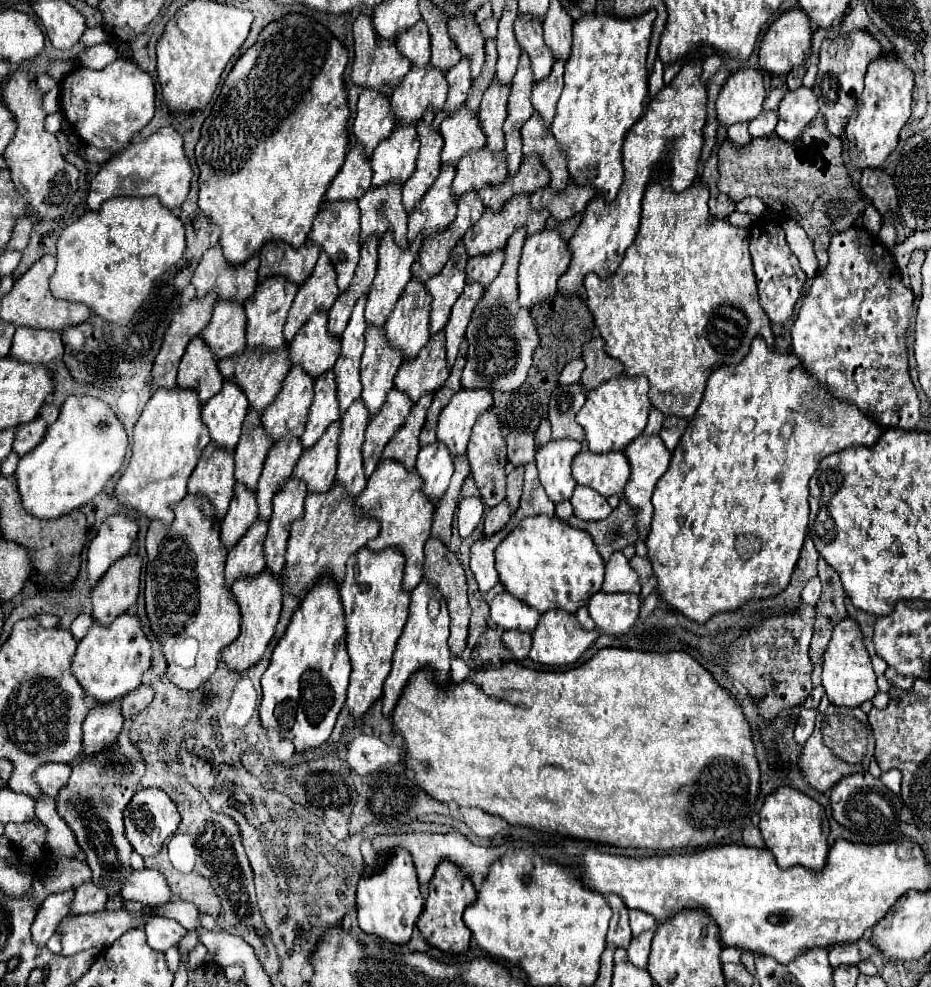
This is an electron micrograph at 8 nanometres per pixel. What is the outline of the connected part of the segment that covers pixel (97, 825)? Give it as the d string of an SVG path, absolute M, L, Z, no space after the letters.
M140 684L134 692L126 694L126 714L124 714L124 730L118 738L118 742L112 748L106 748L104 752L86 758L80 756L78 762L74 762L74 772L68 780L68 784L58 794L56 810L66 820L66 824L72 828L78 846L86 854L86 862L92 870L92 880L102 884L108 890L108 896L120 896L120 886L130 876L130 854L132 846L124 836L124 822L122 812L134 792L140 788L140 778L144 776L144 762L140 752L134 748L134 744L128 738L128 726L130 718L144 710L154 698L154 688L150 684Z

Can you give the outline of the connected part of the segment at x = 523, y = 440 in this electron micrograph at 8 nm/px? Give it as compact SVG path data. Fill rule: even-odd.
M530 432L508 434L508 436L506 436L506 444L508 444L508 460L510 460L514 466L528 464L528 462L534 460L534 454L536 454L534 434L530 434Z

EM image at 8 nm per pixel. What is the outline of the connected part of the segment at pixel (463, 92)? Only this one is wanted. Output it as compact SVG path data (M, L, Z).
M462 58L454 68L450 68L446 78L448 78L448 84L450 84L450 92L448 92L446 104L442 108L444 118L448 118L450 112L454 112L458 106L462 106L466 96L468 96L468 90L470 90L470 84L472 84L470 62L466 58Z

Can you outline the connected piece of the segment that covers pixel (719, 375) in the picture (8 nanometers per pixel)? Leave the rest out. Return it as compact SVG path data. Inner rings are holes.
M756 336L752 340L750 352L744 356L742 362L728 364L728 366L716 368L712 372L712 376L708 378L706 390L704 390L702 404L698 406L696 414L690 418L686 432L682 434L678 446L674 448L670 468L662 474L662 480L658 480L658 484L656 484L656 490L652 496L654 518L652 518L650 534L646 538L646 546L648 546L650 562L654 566L654 574L658 578L660 598L670 608L684 614L686 618L690 618L698 624L704 624L708 618L712 618L714 614L718 614L722 610L736 610L738 606L742 606L744 602L748 602L752 598L766 598L766 596L782 592L782 588L786 588L786 584L790 582L790 576L794 572L796 560L798 560L802 544L804 544L804 536L806 536L806 528L808 528L808 510L810 510L808 480L816 472L820 460L828 454L840 452L850 446L872 446L872 444L876 444L876 440L880 438L882 432L884 432L884 428L878 428L878 424L874 424L874 420L870 420L870 416L862 416L862 412L858 412L854 408L854 404L850 404L848 400L838 400L828 388L822 388L814 380L814 376L810 376L810 372L806 372L806 368L802 368L802 362L798 360L798 356L794 356L794 352L778 352L776 348L768 348L768 344L762 340L762 336ZM754 536L760 538L758 552L748 554L744 550L738 550L738 538L752 540Z

